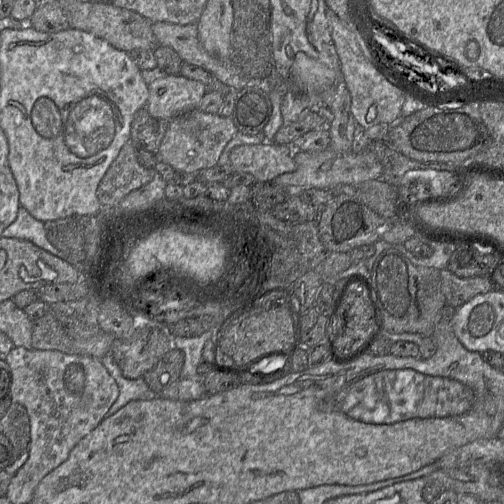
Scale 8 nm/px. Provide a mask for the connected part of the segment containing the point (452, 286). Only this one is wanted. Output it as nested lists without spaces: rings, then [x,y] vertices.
[[[445,268],[440,271],[441,289],[446,304],[451,308],[458,308],[478,294],[485,294],[493,290],[487,276],[460,278]]]

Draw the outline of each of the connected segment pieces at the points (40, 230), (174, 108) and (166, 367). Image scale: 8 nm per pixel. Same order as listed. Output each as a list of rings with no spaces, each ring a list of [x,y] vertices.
[[[20,205],[13,223],[2,232],[3,237],[23,239],[62,259],[62,252],[56,249],[47,239],[44,222],[35,219]]]
[[[168,74],[148,85],[146,108],[151,117],[173,119],[197,109],[208,87],[197,80],[179,74]]]
[[[173,347],[143,375],[143,379],[151,390],[161,394],[165,388],[180,378],[183,364],[183,351]]]

